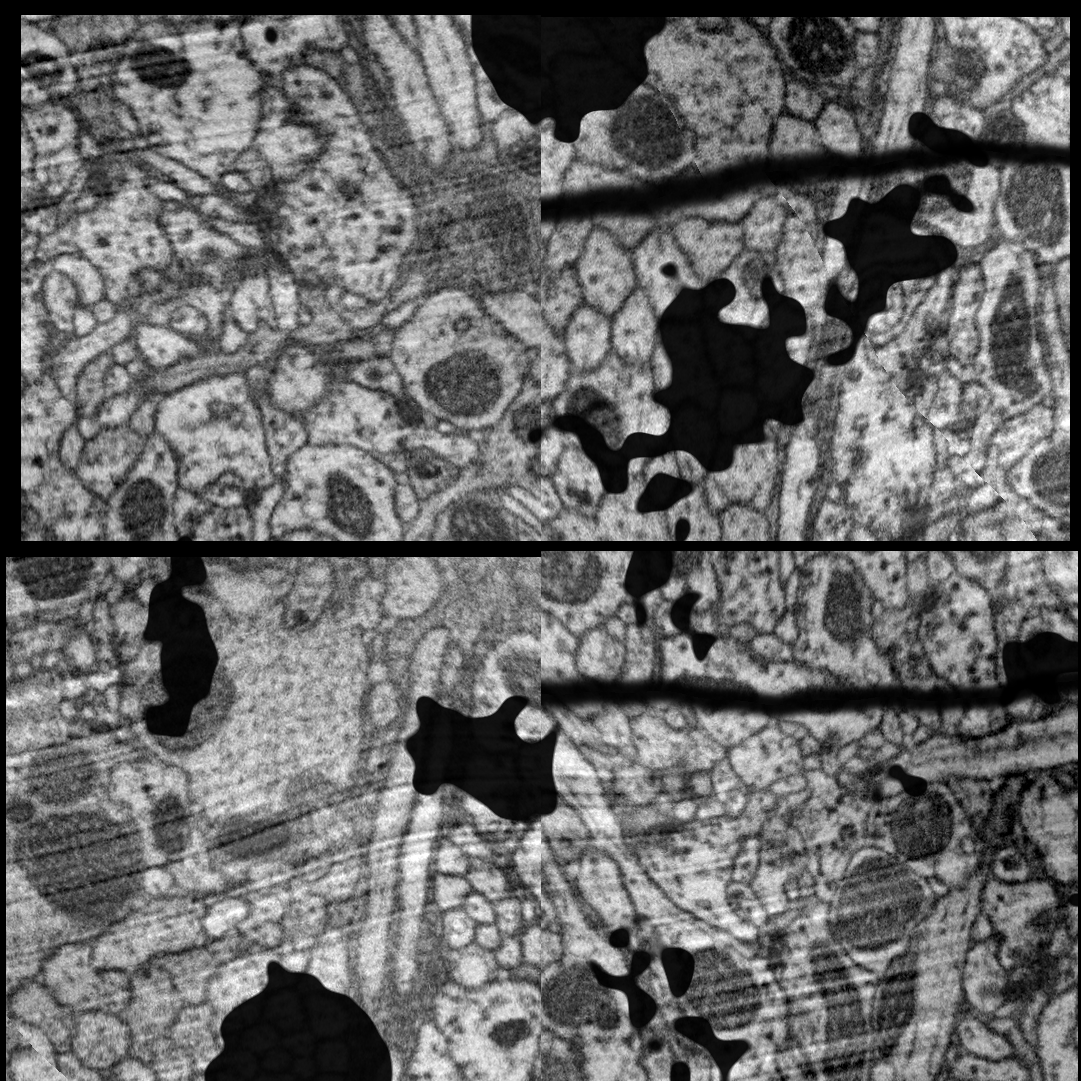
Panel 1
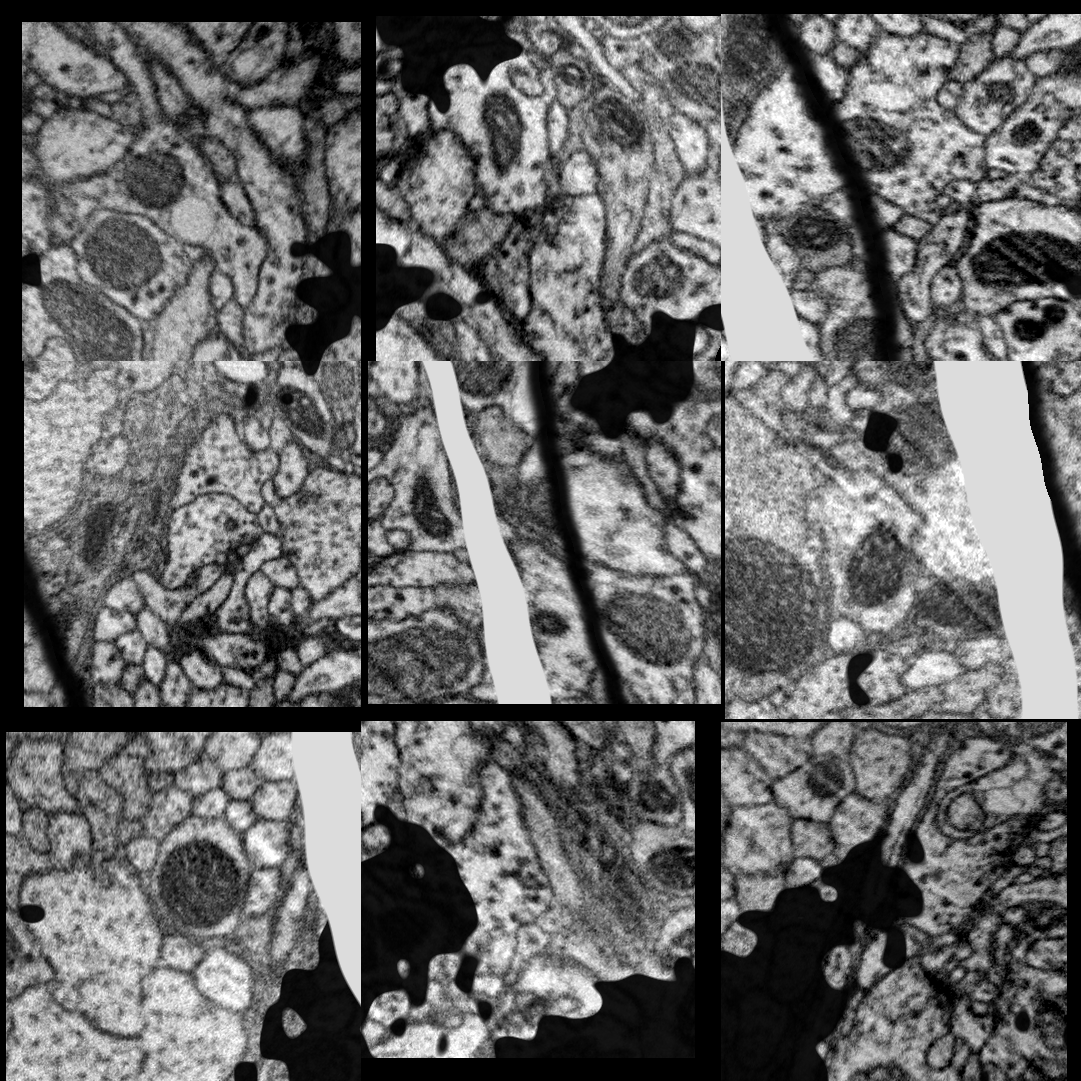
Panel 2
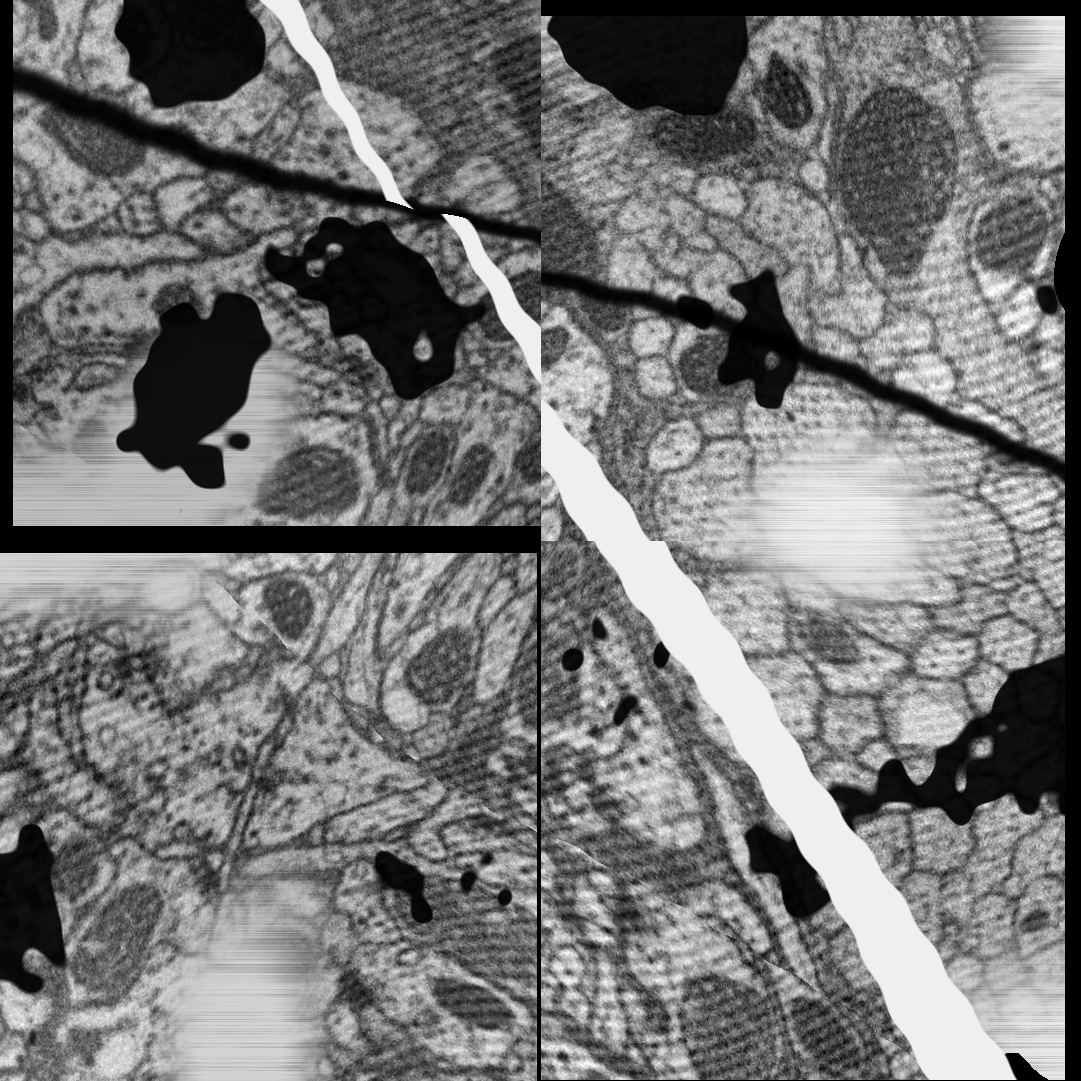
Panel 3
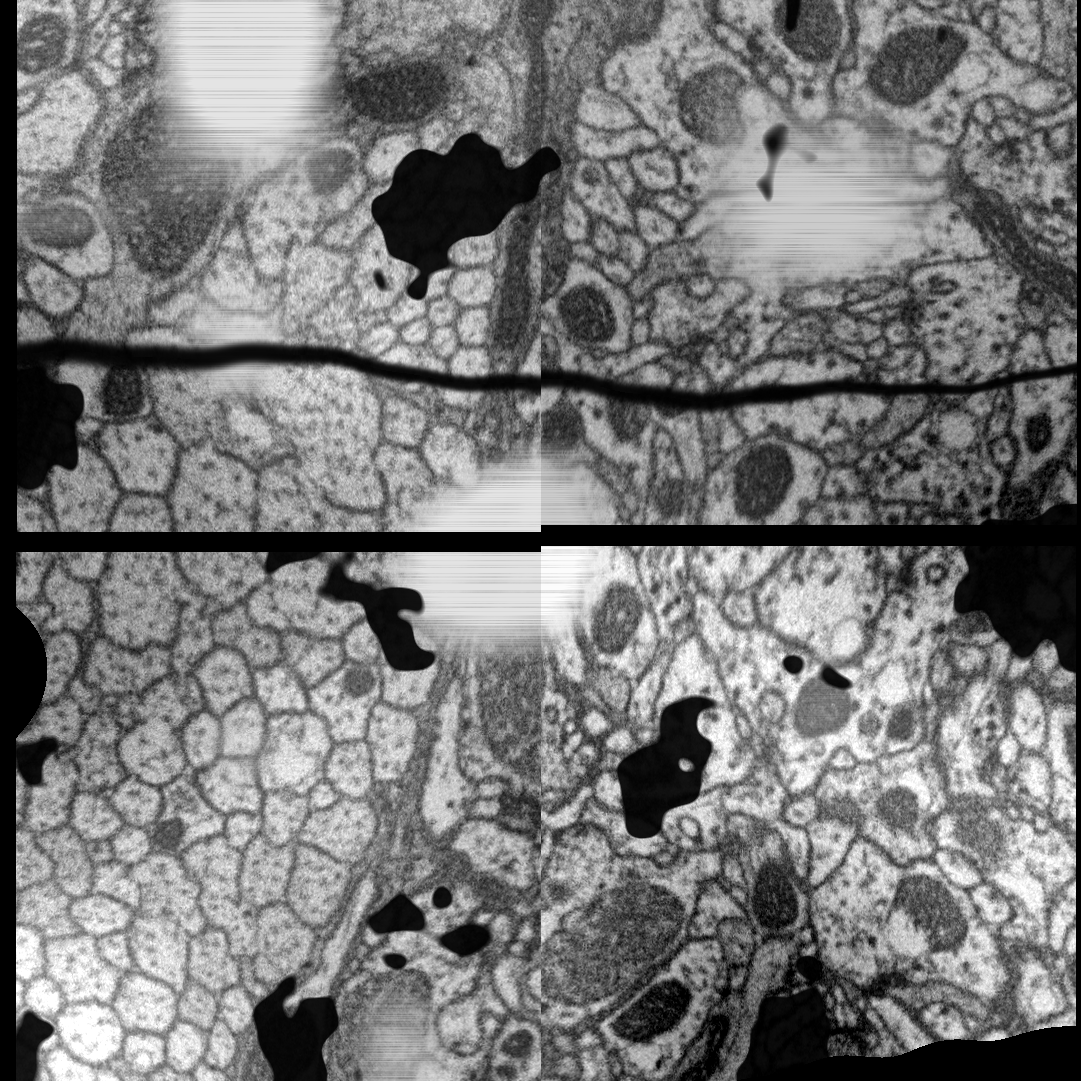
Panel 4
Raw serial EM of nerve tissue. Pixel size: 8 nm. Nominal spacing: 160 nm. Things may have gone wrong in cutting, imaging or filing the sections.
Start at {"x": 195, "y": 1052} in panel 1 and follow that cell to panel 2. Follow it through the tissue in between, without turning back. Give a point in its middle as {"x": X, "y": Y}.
{"x": 126, "y": 770}

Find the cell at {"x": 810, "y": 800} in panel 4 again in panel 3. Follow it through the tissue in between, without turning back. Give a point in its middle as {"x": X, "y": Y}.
{"x": 500, "y": 934}

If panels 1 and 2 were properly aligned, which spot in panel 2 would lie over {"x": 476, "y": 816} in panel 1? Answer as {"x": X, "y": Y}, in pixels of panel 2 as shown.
{"x": 144, "y": 557}

